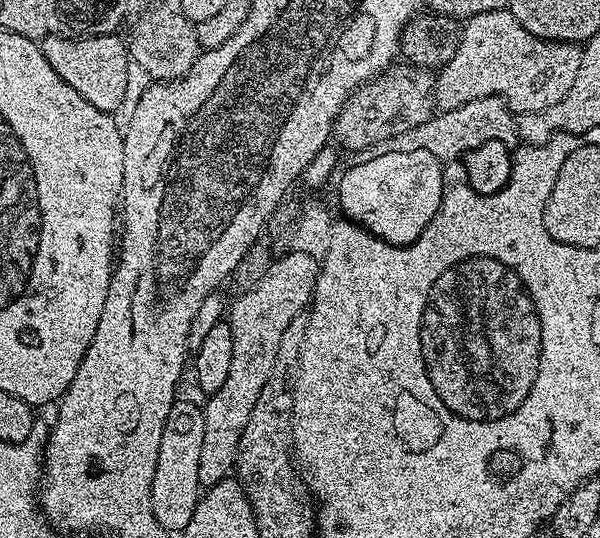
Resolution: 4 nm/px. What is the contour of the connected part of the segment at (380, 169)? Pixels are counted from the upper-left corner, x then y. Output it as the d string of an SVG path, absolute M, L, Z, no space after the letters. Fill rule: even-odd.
M415 150L406 152L388 152L384 155L370 155L367 156L366 161L362 161L350 168L348 168L342 175L338 183L338 201L341 209L344 211L343 216L347 220L354 221L355 224L359 224L363 229L368 230L374 236L380 238L382 241L388 242L390 245L410 245L419 237L420 234L426 229L431 219L438 213L439 205L442 202L442 194L444 192L444 184L442 185L442 163L438 157L432 155L430 151Z

